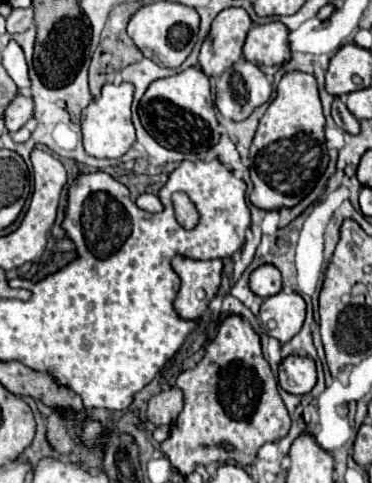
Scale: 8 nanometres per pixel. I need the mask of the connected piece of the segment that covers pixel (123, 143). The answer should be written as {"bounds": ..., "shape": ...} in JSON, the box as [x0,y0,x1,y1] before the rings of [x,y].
{"bounds":[81,82,135,158],"shape":[[[131,82],[105,84],[101,96],[81,112],[83,146],[87,154],[95,158],[119,158],[131,148],[131,144],[135,142],[135,128],[131,122],[131,100],[134,91]]]}

